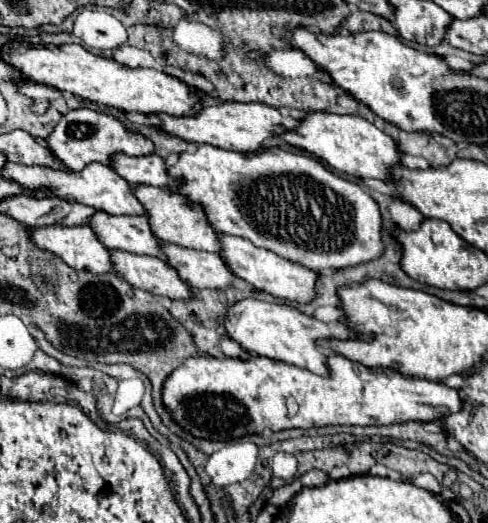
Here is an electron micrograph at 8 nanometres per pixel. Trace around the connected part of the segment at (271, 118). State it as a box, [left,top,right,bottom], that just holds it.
[155,102,299,152]

